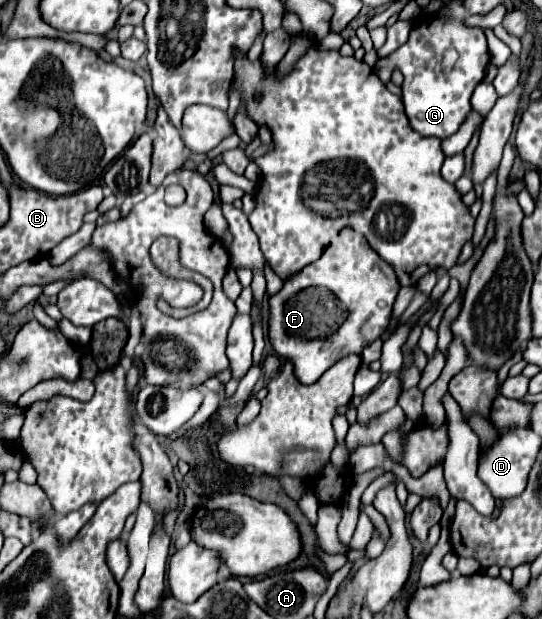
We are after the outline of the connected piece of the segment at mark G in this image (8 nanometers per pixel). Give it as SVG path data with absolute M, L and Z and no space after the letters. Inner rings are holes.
M433 16L425 22L417 22L409 32L409 40L391 56L381 58L375 68L381 82L389 80L393 68L401 70L401 100L405 104L405 114L411 122L411 128L417 134L443 140L455 134L471 112L471 94L475 86L483 80L489 60L491 56L487 50L487 40L481 28L465 26L461 18ZM447 48L455 48L459 52L459 60L455 62L453 70L445 74L441 68L441 58Z

